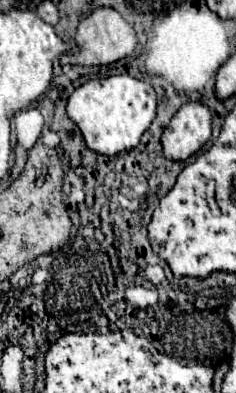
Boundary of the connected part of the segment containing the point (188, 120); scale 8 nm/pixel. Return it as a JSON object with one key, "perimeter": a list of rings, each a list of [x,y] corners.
{"perimeter":[[[186,103],[162,133],[162,151],[172,161],[184,161],[210,139],[212,117],[202,103]]]}

